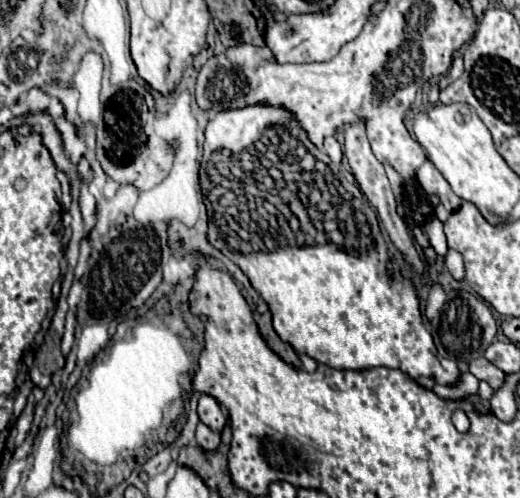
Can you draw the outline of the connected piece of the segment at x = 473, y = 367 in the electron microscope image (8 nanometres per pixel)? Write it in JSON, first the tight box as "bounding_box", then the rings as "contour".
{"bounding_box":[470,356,504,390],"contour":[[[484,356],[476,358],[470,362],[470,372],[478,378],[478,380],[484,380],[488,382],[494,390],[498,390],[502,386],[502,380],[504,380],[504,374],[494,368],[494,364],[488,364],[488,360]]]}

